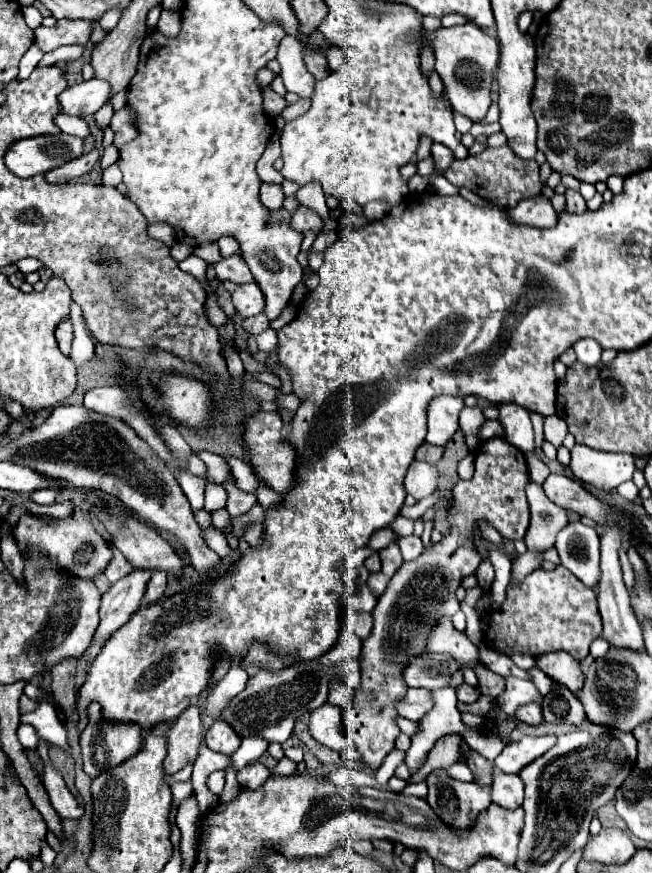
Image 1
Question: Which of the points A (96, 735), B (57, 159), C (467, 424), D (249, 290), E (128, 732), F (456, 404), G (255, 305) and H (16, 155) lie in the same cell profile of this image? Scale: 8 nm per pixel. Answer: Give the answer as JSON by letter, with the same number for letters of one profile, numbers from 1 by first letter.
{"A":1,"B":2,"C":3,"D":4,"E":1,"F":5,"G":4,"H":2}

